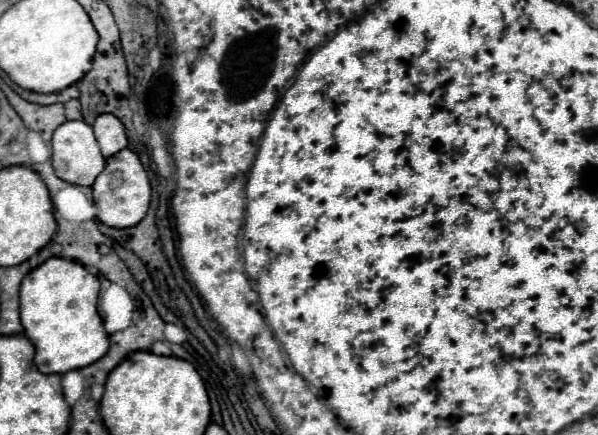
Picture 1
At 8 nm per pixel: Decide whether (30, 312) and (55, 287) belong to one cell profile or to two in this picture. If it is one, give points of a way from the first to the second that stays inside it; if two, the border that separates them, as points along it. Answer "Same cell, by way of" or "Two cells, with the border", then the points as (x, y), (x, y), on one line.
Same cell, by way of (44, 303)

